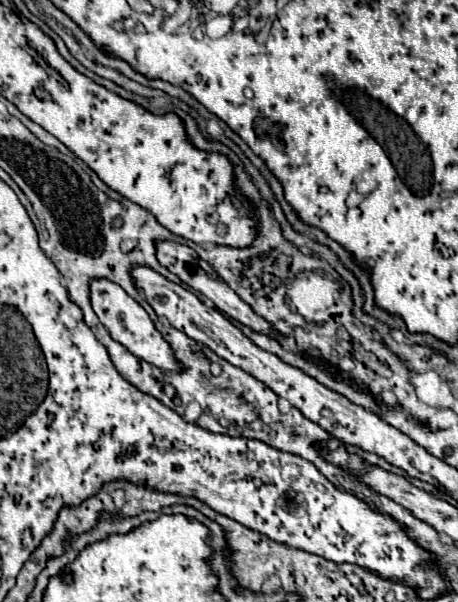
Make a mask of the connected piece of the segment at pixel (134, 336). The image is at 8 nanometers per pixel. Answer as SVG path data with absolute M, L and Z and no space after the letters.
M92 278L90 280L90 304L92 304L92 310L96 312L96 316L100 318L100 322L110 332L110 336L116 342L120 342L122 346L126 346L132 354L136 354L138 358L142 358L166 372L180 370L180 364L176 362L168 342L154 328L154 322L146 314L146 310L134 298L130 298L118 284L114 284L106 278Z

